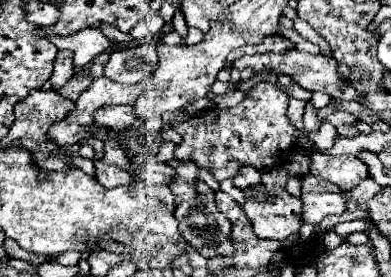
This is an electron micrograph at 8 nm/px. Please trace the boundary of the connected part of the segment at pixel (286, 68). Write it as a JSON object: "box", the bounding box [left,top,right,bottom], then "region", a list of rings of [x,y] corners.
{"box":[233,50,363,102],"region":[[[289,50],[285,54],[255,54],[255,56],[243,56],[239,60],[233,62],[233,68],[253,68],[255,72],[263,70],[263,68],[273,68],[273,72],[277,74],[289,74],[299,86],[311,90],[311,92],[325,92],[331,98],[337,100],[355,100],[355,102],[363,102],[363,94],[355,90],[353,82],[343,82],[343,78],[339,78],[339,72],[335,70],[335,62],[331,62],[331,58],[327,56],[313,56],[309,52],[299,52],[299,50]]]}

